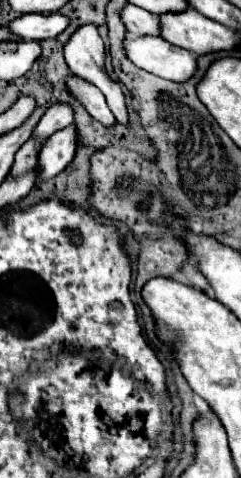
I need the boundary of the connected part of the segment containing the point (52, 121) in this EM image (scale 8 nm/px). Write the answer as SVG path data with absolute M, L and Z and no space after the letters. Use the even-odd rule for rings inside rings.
M64 102L62 104L54 104L54 106L50 106L46 110L42 120L34 128L34 136L40 138L40 140L46 140L54 132L70 126L72 122L74 122L74 108L70 104L64 104Z

